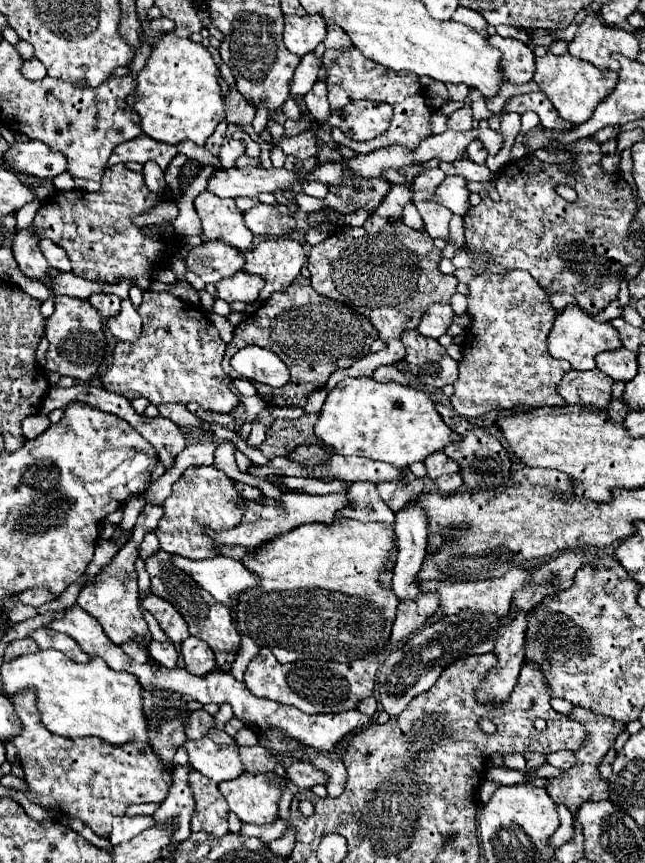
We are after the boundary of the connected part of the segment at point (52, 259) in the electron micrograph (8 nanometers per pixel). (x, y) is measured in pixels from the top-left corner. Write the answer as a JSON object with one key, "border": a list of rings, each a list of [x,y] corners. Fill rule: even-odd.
{"border":[[[42,239],[42,241],[40,241],[40,249],[42,249],[46,261],[48,261],[52,267],[56,267],[58,271],[70,271],[70,259],[68,259],[68,255],[66,255],[66,251],[64,251],[62,247],[54,245],[54,243],[48,241],[48,239]]]}

